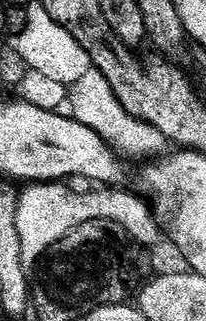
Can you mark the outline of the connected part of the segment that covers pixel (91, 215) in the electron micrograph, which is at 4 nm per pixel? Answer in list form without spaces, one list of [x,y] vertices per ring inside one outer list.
[[[36,182],[21,187],[18,196],[18,207],[16,208],[16,232],[20,232],[20,256],[24,256],[24,264],[27,268],[37,264],[50,251],[52,244],[64,240],[64,236],[68,236],[68,232],[80,228],[80,224],[111,222],[113,226],[118,227],[119,231],[129,235],[137,245],[139,242],[144,249],[150,250],[151,256],[154,257],[155,271],[158,274],[180,276],[187,273],[186,258],[180,252],[180,248],[176,248],[176,244],[163,232],[162,226],[154,218],[153,211],[141,197],[138,197],[138,199],[124,190],[118,190],[122,188],[86,188],[90,190],[73,190],[70,186],[73,185],[63,184],[62,182]]]

